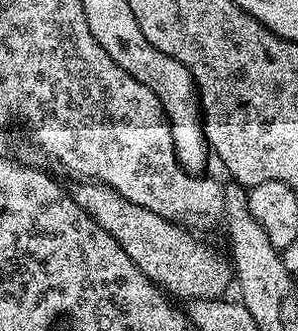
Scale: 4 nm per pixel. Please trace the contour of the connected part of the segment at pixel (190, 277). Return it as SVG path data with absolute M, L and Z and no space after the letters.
M82 182L77 186L72 195L78 205L120 242L124 254L128 254L136 267L163 292L171 297L179 296L183 302L217 300L229 293L226 291L232 288L231 261L204 241L197 240L189 227L152 214L152 210L144 210L144 206L136 206L136 202L128 202L128 198L116 194L106 184Z

